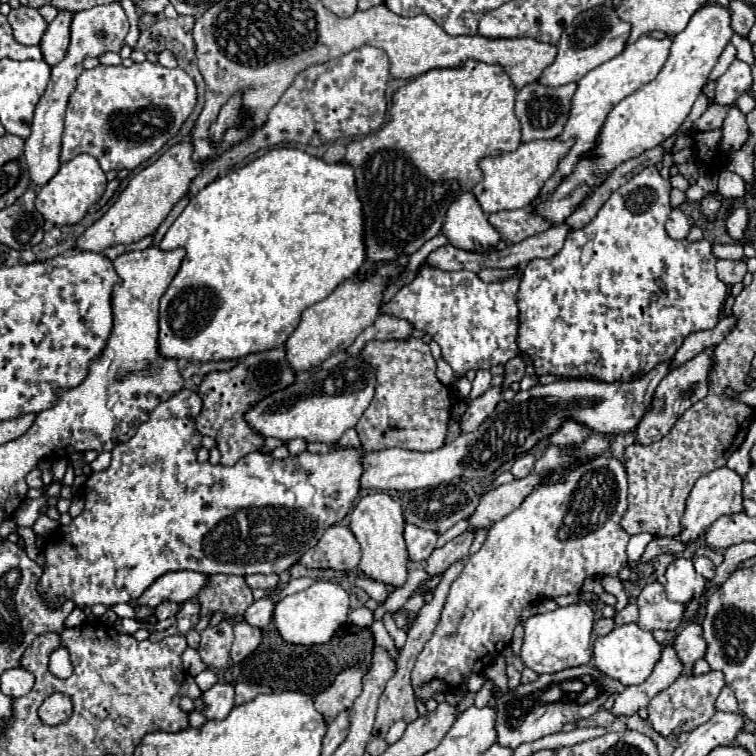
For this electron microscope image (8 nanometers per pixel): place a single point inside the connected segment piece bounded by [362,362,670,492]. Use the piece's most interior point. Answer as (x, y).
(515, 427)

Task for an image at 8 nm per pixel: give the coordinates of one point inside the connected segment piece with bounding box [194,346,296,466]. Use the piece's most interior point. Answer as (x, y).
(226, 396)

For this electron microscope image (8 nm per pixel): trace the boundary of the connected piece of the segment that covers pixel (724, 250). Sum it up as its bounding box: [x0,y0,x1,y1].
[712,244,744,260]

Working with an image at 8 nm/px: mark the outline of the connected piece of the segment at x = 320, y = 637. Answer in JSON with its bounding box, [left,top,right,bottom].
[274,580,350,644]

